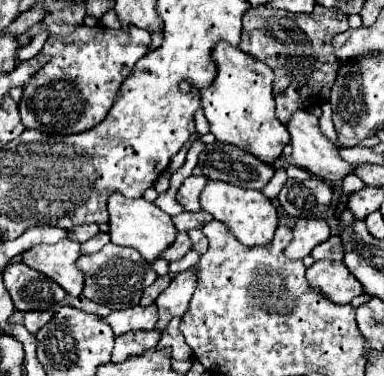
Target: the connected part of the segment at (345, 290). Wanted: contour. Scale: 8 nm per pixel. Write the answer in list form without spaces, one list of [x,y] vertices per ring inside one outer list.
[[[318,260],[306,270],[308,286],[318,290],[326,300],[334,304],[348,304],[354,296],[360,296],[362,284],[346,270],[342,262]]]

